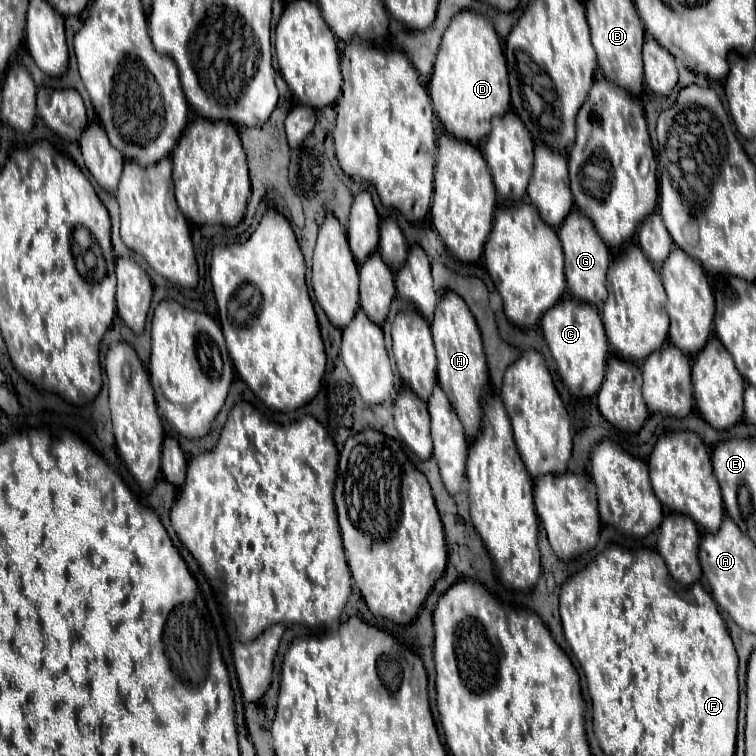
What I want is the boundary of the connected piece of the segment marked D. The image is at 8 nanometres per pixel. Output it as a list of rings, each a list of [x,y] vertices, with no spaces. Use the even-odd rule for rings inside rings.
[[[461,11],[451,19],[451,25],[443,33],[427,89],[433,111],[449,135],[469,141],[471,145],[477,145],[489,135],[491,119],[503,117],[505,111],[509,111],[507,63],[489,19],[469,11]]]

